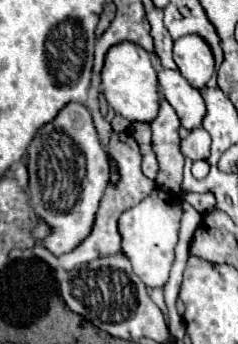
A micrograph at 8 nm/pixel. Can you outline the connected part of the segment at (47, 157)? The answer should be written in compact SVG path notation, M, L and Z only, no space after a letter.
M67 103L53 121L35 133L27 157L33 211L53 227L45 247L55 255L67 253L89 235L99 199L109 183L109 159L95 131L91 111L83 103Z

